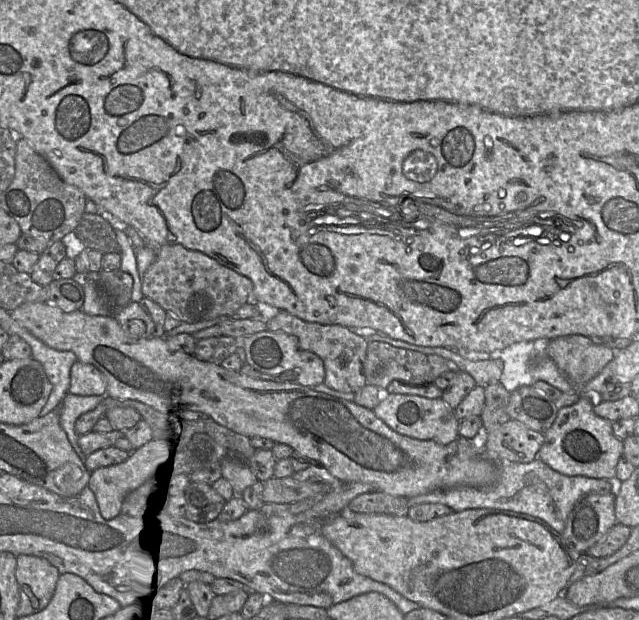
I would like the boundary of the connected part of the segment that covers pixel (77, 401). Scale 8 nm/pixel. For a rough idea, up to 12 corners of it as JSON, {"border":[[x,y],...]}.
{"border":[[67,393],[61,405],[60,425],[77,455],[75,422],[107,395]]}

